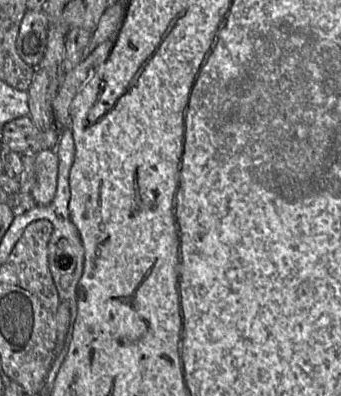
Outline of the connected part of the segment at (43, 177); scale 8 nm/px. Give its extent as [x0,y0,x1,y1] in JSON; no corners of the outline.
[31,150,59,206]

